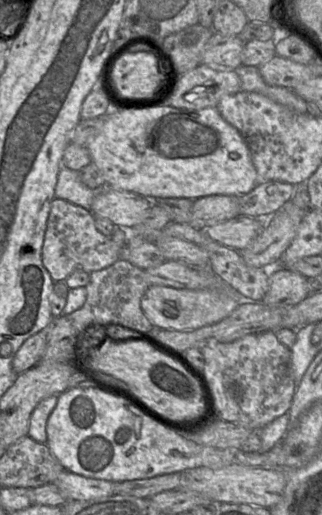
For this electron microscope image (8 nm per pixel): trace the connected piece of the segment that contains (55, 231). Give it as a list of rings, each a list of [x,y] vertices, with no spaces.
[[[54,198],[48,217],[42,248],[42,261],[54,282],[65,281],[76,270],[88,273],[103,270],[121,259],[121,249],[103,235],[95,225],[95,216],[90,210],[71,202]]]

